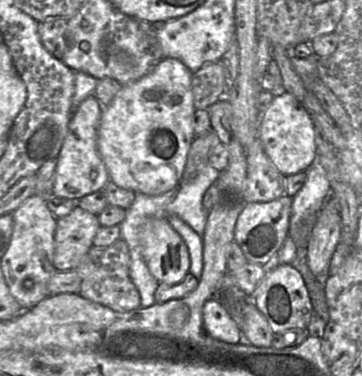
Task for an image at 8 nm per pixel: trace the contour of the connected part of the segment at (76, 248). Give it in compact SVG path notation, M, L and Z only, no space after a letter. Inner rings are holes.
M80 206L57 218L53 265L58 271L74 270L93 245L101 227L98 216Z

